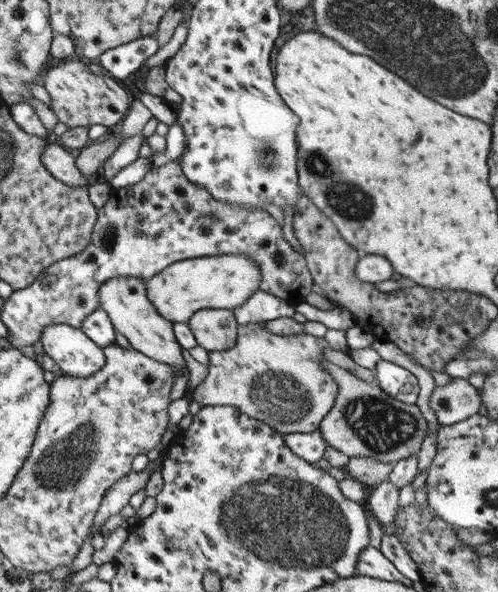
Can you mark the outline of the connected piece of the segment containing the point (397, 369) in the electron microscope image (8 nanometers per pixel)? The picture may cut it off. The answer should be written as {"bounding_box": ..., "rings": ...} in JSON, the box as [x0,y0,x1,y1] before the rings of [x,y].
{"bounding_box":[373,359,420,404],"rings":[[[383,359],[376,363],[373,372],[375,382],[389,397],[407,404],[416,404],[420,386],[418,378],[414,374],[402,366],[397,366],[394,362]]]}

